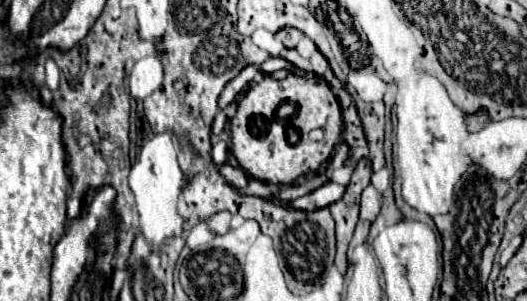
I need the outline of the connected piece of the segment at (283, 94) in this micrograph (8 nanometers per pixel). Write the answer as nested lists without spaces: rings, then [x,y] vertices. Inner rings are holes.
[[[289,73],[277,81],[265,75],[249,87],[237,105],[237,113],[231,119],[231,151],[251,177],[275,185],[289,185],[299,175],[317,171],[331,157],[341,137],[341,127],[339,101],[323,77]],[[313,129],[323,131],[321,141],[309,137]]]

